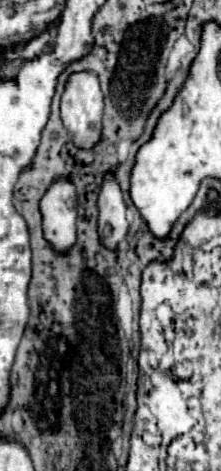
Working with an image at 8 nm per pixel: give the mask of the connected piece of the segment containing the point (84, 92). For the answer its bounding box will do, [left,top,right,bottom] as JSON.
[61,71,103,147]

